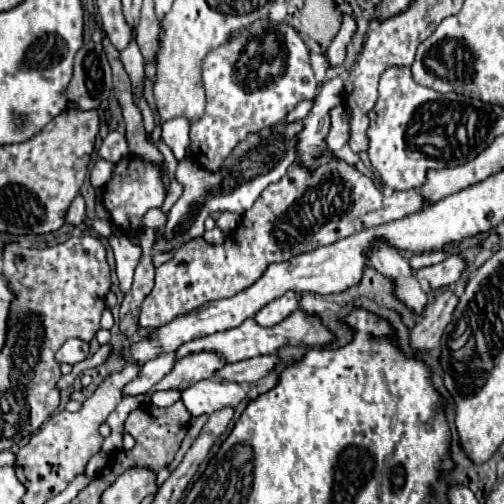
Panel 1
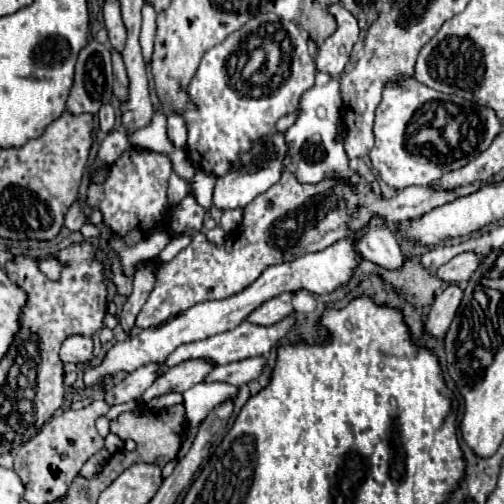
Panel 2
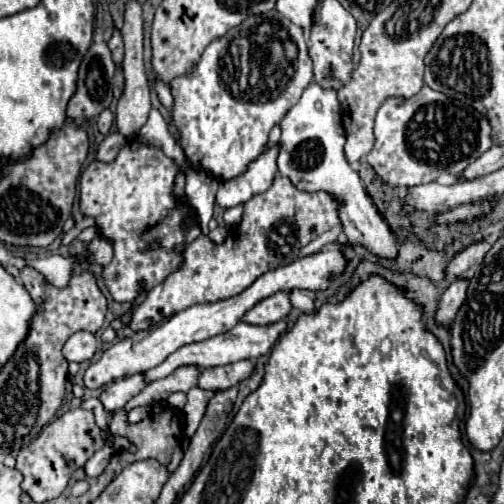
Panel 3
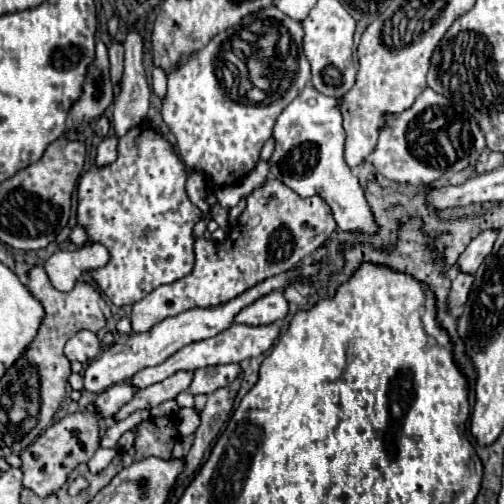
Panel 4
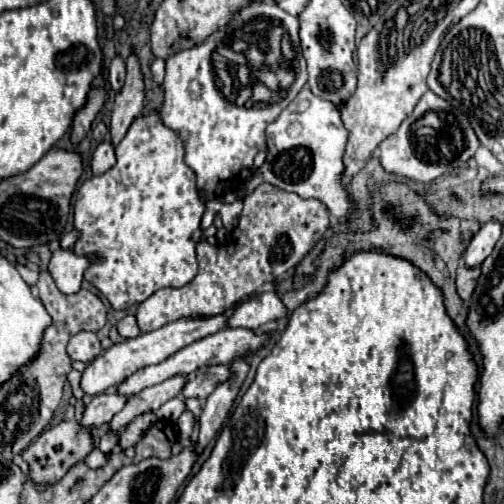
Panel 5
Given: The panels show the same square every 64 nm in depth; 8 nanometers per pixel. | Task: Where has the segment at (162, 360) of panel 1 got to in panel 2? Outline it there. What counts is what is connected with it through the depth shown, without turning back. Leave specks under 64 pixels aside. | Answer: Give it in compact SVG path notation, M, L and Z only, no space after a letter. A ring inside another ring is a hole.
M148 364L148 366L138 368L132 374L126 374L118 384L114 384L106 390L104 400L108 400L108 406L136 400L158 378L156 370L158 370L158 364Z

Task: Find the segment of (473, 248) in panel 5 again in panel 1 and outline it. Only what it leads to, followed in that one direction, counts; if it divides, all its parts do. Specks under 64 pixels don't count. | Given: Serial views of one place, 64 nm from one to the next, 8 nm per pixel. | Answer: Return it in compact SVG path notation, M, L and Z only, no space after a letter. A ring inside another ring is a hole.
M454 254L454 256L450 256L448 260L444 260L442 264L416 270L414 274L416 274L418 280L428 280L428 284L430 284L432 288L442 288L442 286L454 284L454 282L462 276L462 272L464 272L466 268L468 268L466 258Z

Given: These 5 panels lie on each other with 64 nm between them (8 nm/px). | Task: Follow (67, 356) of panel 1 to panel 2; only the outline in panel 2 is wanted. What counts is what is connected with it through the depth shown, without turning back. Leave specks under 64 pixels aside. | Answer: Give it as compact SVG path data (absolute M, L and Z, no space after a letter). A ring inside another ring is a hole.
M70 336L62 348L60 348L60 358L62 362L88 362L92 358L94 342L90 336Z

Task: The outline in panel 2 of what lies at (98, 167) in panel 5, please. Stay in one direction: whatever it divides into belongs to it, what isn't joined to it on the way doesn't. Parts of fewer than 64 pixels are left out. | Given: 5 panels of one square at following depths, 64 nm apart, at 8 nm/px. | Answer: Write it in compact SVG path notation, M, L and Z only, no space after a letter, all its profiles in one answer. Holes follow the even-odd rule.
M112 130L112 132L104 138L104 142L100 144L98 158L100 158L104 164L112 164L128 146L130 146L128 134L126 134L126 132Z

